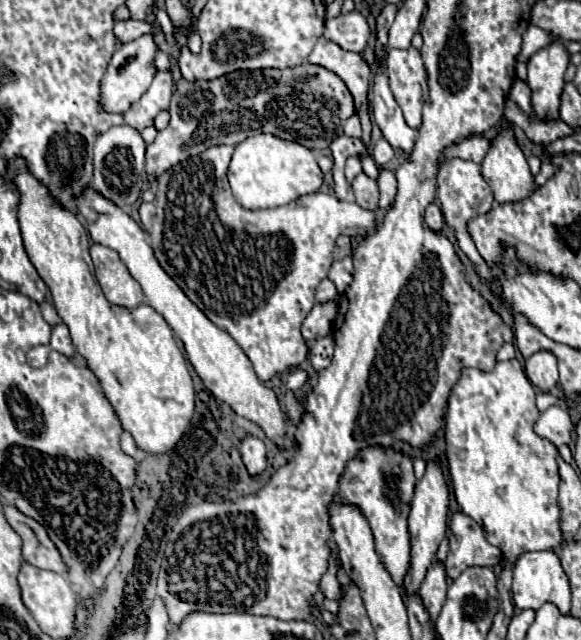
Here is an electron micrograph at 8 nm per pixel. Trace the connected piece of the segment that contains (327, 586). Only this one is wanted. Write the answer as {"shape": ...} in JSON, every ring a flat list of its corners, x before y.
{"shape":[[333,551,331,559,329,559,329,567,325,571,325,575,321,577,319,589,327,599,339,599,341,597,341,589,339,589,339,581,337,581,337,571,339,571,339,557]]}

